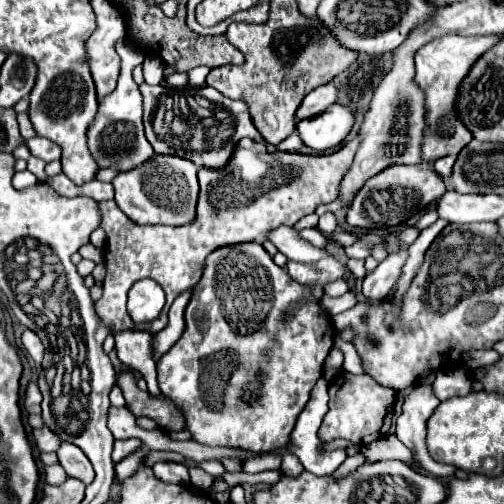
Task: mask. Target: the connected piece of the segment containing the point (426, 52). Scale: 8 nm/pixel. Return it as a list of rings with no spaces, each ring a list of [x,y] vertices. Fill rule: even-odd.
[[[446,34],[440,36],[428,44],[424,44],[416,56],[416,82],[426,92],[426,116],[432,122],[436,118],[436,136],[430,132],[430,126],[426,126],[424,132],[424,158],[432,164],[438,158],[444,156],[458,156],[460,150],[472,140],[472,134],[462,126],[462,122],[456,118],[456,96],[458,96],[458,84],[468,74],[470,66],[488,50],[492,48],[500,38],[496,36],[456,36]],[[432,116],[432,118],[430,118]]]

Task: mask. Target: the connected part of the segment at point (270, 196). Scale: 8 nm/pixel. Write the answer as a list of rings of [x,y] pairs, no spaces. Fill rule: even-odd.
[[[358,138],[344,144],[338,152],[328,156],[308,156],[308,154],[268,154],[264,144],[254,140],[244,140],[236,146],[230,162],[222,170],[198,170],[200,180],[200,200],[198,216],[192,224],[172,228],[172,226],[138,226],[126,218],[126,214],[116,206],[114,200],[100,202],[102,228],[106,230],[106,278],[104,294],[94,302],[94,310],[100,320],[108,326],[110,334],[120,330],[148,330],[150,334],[160,332],[168,322],[168,308],[176,296],[188,292],[202,276],[204,258],[224,244],[236,242],[264,242],[268,232],[276,226],[294,226],[302,216],[312,214],[318,204],[328,204],[338,196],[338,184],[346,170],[350,168],[354,154],[358,150]],[[140,278],[156,280],[166,292],[164,312],[152,322],[134,324],[126,312],[126,298],[132,284]]]

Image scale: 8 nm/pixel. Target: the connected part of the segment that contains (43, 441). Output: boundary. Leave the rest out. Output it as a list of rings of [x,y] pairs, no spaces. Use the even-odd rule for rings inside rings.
[[[44,426],[40,430],[32,430],[32,436],[34,436],[34,442],[40,452],[56,452],[58,450],[60,438],[56,438],[56,434],[52,434],[50,428]]]

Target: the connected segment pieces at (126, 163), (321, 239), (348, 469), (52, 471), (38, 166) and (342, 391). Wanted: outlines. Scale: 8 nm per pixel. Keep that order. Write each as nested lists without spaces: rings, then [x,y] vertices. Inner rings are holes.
[[[126,38],[116,44],[116,52],[122,58],[122,72],[118,78],[118,86],[104,100],[98,100],[96,118],[92,122],[92,128],[88,128],[88,150],[92,158],[96,158],[98,168],[116,168],[118,172],[126,172],[142,166],[148,158],[154,158],[156,152],[144,136],[142,94],[138,90],[138,84],[132,80],[132,70],[134,66],[138,66],[136,62],[144,62],[144,54],[130,46]]]
[[[307,228],[299,232],[299,235],[304,240],[310,242],[312,245],[325,248],[327,239],[316,228]]]
[[[356,454],[356,456],[350,456],[342,462],[342,466],[336,470],[336,474],[332,474],[334,480],[340,480],[340,478],[346,478],[348,474],[352,474],[358,466],[364,464],[364,456],[362,454]]]
[[[54,464],[54,466],[46,466],[46,468],[44,468],[44,478],[46,478],[48,484],[60,484],[60,482],[64,482],[68,476],[66,476],[66,472],[64,472],[58,464]]]
[[[30,156],[28,158],[28,170],[38,178],[38,180],[46,180],[46,172],[44,172],[44,166],[46,166],[46,162],[44,160],[40,160],[40,158],[34,158],[34,156]]]
[[[340,372],[336,376],[336,382],[328,384],[328,392],[330,392],[330,410],[324,416],[324,422],[318,430],[322,442],[330,442],[334,438],[344,438],[348,442],[366,446],[388,434],[392,414],[394,414],[394,404],[396,404],[394,390],[372,382],[372,378],[368,378],[368,374]]]

